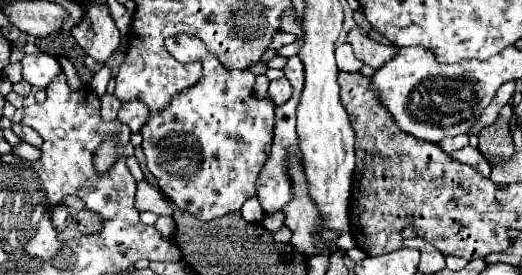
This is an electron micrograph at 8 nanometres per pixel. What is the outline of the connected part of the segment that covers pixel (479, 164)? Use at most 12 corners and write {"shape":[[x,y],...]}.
{"shape":[[477,148],[453,152],[453,158],[471,164],[483,176],[491,174],[489,162]]}

